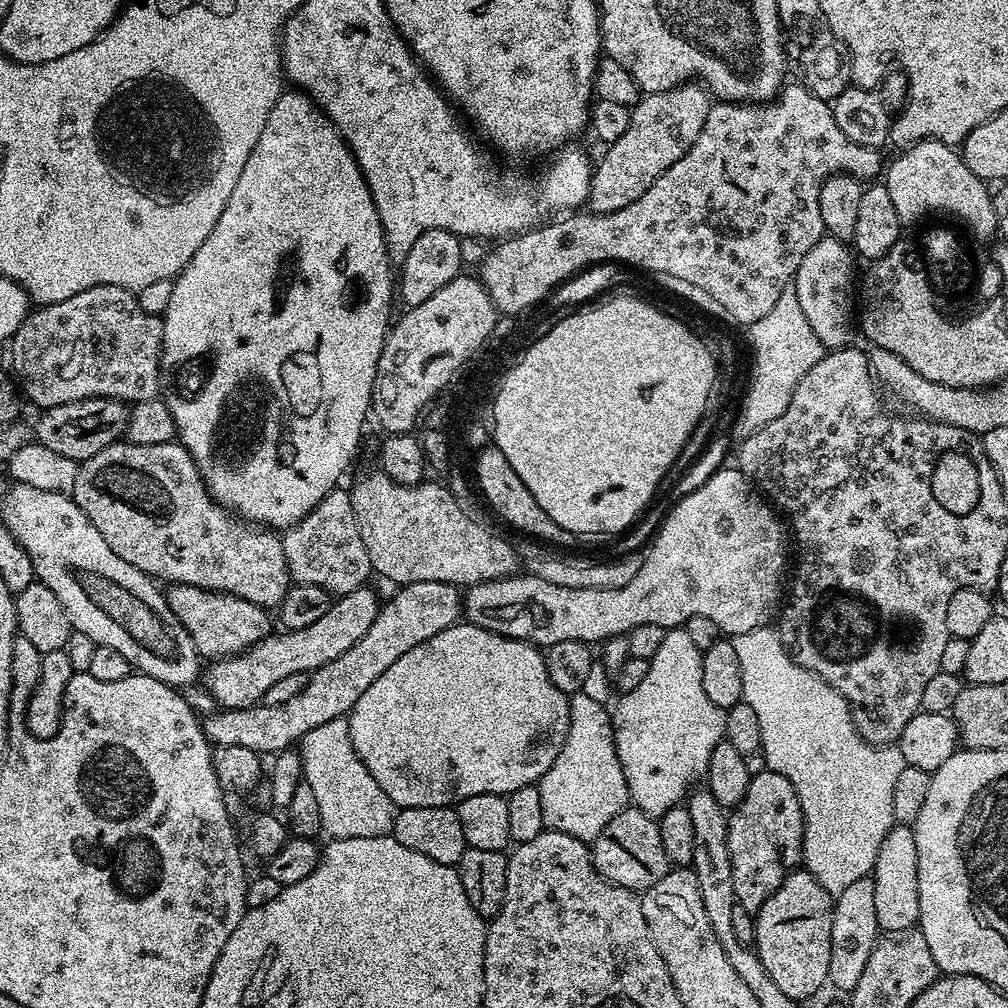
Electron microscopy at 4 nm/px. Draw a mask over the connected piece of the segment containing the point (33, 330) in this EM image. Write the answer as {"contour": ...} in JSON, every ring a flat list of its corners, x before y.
{"contour":[[94,286,90,290,82,290,82,294,74,294,74,298,29,311,24,325,10,341,11,371,18,381,19,391,25,397,28,395,40,410,99,396,125,402,154,400,162,392,160,347,163,325,161,317,143,312,137,293,122,286]]}

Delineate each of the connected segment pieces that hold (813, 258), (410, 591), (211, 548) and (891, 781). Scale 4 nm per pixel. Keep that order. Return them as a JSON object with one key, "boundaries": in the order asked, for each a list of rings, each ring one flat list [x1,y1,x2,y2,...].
{"boundaries":[[[825,238,814,245,810,254,806,254,806,258,802,258,802,266,798,266,796,271,794,287,798,294,798,302,802,305,802,314,806,314,806,322,810,322,814,334,818,334,818,338,828,350,847,348,853,343,854,284,852,288,852,260,854,261,853,253,845,241]],[[414,582,397,587,395,591,388,601,385,599,381,603,374,622,370,622,370,630,366,630,366,634,362,634,362,638,358,638,358,642,354,642,354,646,350,646,346,654,338,654,334,662,326,662,326,666,311,673,305,679,302,691,290,698,290,702,282,702,282,706,270,706,261,702,250,708,215,710,216,712,210,713,208,717,203,717,205,736,216,746,246,746,246,750,261,754,277,754,284,749,291,749,305,734,314,730,314,726,322,726,322,722,330,722,339,716,347,717,358,698,362,698,362,694,366,694,366,690,370,690,370,686,374,686,374,682,378,682,378,678,382,678,382,674,386,674,386,670,390,670,390,666,394,666,394,662,398,662,402,654,410,654,414,646,434,638,434,634,442,634,442,630,461,619,462,592,455,584]],[[117,442,106,446,106,450,98,450,98,454,94,454,94,458,83,461,77,467,74,490,70,495,72,501,82,510,82,514,86,514,86,518,90,518,90,522,94,522,98,534,102,534,102,538,106,538,106,546,110,546,110,550,114,550,114,554,118,554,118,558,122,558,122,562,130,562,130,566,142,570,147,576,151,576,157,581,168,580,167,582,172,584,189,584,211,592,228,592,231,596,246,598,246,602,254,602,269,610,279,609,282,598,288,592,290,577,281,537,273,529,251,523,217,504,212,495,208,493,208,488,200,476,198,466,192,460,192,455,179,442,155,444,154,446]],[[765,626,755,628,746,634,738,634,731,637,734,650,738,653,738,662,742,666,742,690,744,691,743,703,749,704,758,714,758,723,762,725,762,757,771,771,782,774,792,783,794,790,798,794,798,802,802,806,802,814,804,815,804,855,802,857,803,867,807,872,815,878,822,886,822,890,826,890,828,895,835,898,838,894,842,894,842,890,847,890,851,884,858,882,858,878,869,875,871,873,874,862,878,858,878,846,882,846,882,838,886,838,886,834,892,829,892,803,894,802,894,786,898,783,898,774,902,774,904,769,904,759,900,753,899,747,881,746,879,744,871,744,860,736,860,732,856,729,856,724,852,720,852,709,842,694,838,694,838,690,834,690,830,685,816,676,810,670,806,670,799,662,792,659,788,649,784,647,780,640,779,631,775,627]]]}

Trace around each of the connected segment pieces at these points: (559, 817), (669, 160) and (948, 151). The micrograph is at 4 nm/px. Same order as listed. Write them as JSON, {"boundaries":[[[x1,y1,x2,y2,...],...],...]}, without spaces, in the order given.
{"boundaries":[[[587,691,571,693,570,727,554,766,540,777,542,818,545,829,565,832,585,842,593,842,616,814,629,807,628,783,616,749,612,714]],[[692,82,671,88,669,91,647,93,641,97,639,103,633,105,629,129,617,142,607,145,604,156,600,162,597,161,593,169,591,188,586,201,589,211,613,213,614,210,625,209,631,202,636,202,697,140,711,105,707,91,701,85]],[[919,140,901,152,904,153,894,157,889,164,887,161,886,175,882,180,890,190,890,199,894,202,894,210,898,210,901,225,919,225,919,220,927,212,944,212,948,218,960,212,964,220,972,220,976,232,984,232,989,238,997,235,993,193,989,185,977,178,970,166,966,166,963,155,953,145,937,140]]]}

